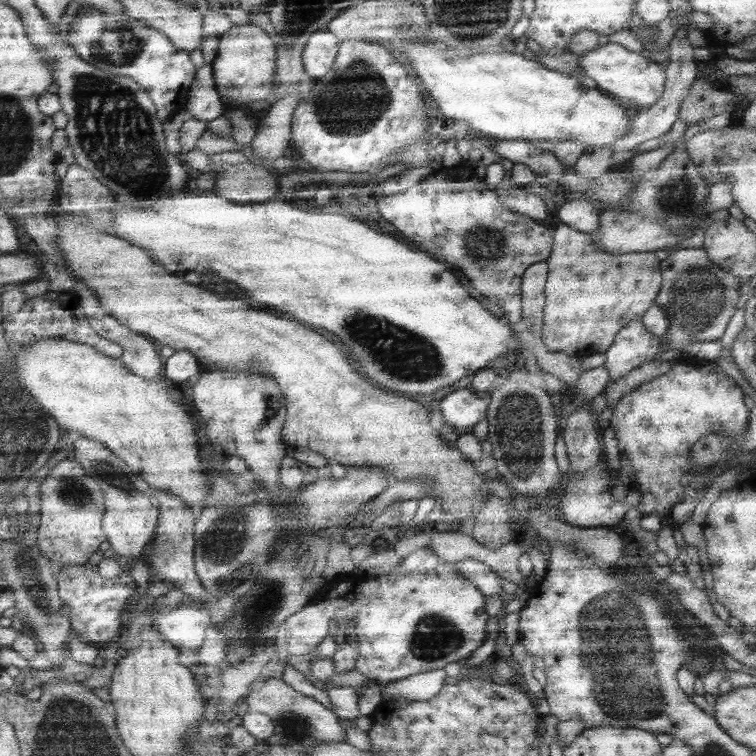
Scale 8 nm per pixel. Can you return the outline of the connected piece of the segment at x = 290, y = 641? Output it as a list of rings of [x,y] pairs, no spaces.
[[[439,564],[435,572],[393,572],[387,576],[379,576],[373,580],[365,580],[355,592],[347,594],[347,598],[331,598],[331,600],[319,600],[311,602],[305,610],[297,612],[293,618],[285,622],[287,628],[287,652],[293,656],[309,654],[311,650],[317,650],[319,644],[325,644],[327,630],[331,622],[335,620],[339,626],[347,624],[349,632],[355,632],[361,636],[361,650],[359,650],[359,662],[357,672],[367,676],[371,684],[391,684],[405,680],[415,674],[431,672],[431,670],[443,670],[449,662],[459,662],[471,652],[477,650],[477,646],[485,638],[485,622],[487,614],[483,610],[485,598],[481,596],[481,590],[477,584],[469,582],[461,574],[457,574],[453,564]]]

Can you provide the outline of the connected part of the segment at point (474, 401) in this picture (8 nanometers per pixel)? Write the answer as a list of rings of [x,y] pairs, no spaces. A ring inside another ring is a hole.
[[[463,388],[451,392],[449,396],[441,396],[441,412],[447,424],[471,432],[471,428],[485,418],[487,404],[481,402],[479,394],[473,388]]]

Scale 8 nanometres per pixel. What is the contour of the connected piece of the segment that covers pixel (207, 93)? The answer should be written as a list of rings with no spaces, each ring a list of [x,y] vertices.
[[[201,86],[195,90],[195,94],[187,102],[187,110],[195,120],[201,120],[207,124],[227,116],[227,106],[221,100],[217,88],[207,88],[207,86]]]

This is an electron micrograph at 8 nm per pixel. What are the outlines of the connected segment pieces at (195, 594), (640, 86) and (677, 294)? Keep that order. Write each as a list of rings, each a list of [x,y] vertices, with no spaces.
[[[161,492],[161,524],[157,530],[157,540],[149,548],[149,562],[153,574],[161,578],[161,582],[171,584],[181,594],[197,600],[197,602],[209,602],[211,594],[203,588],[199,576],[197,576],[197,564],[195,564],[195,520],[197,516],[193,510],[179,498]]]
[[[611,42],[603,44],[603,46],[597,46],[589,52],[581,52],[577,56],[579,56],[577,58],[579,72],[583,72],[581,76],[585,78],[585,82],[591,84],[593,88],[597,88],[599,92],[607,94],[609,98],[619,100],[619,102],[629,102],[631,100],[641,110],[647,110],[649,106],[653,106],[661,98],[661,92],[665,88],[663,62],[643,58],[643,56],[639,56],[635,52],[629,52],[623,46],[611,44]]]
[[[703,248],[673,250],[659,264],[663,284],[655,304],[659,304],[669,318],[669,328],[663,334],[667,350],[683,350],[691,342],[717,342],[723,336],[729,318],[743,302],[737,294],[737,278],[713,264]]]

